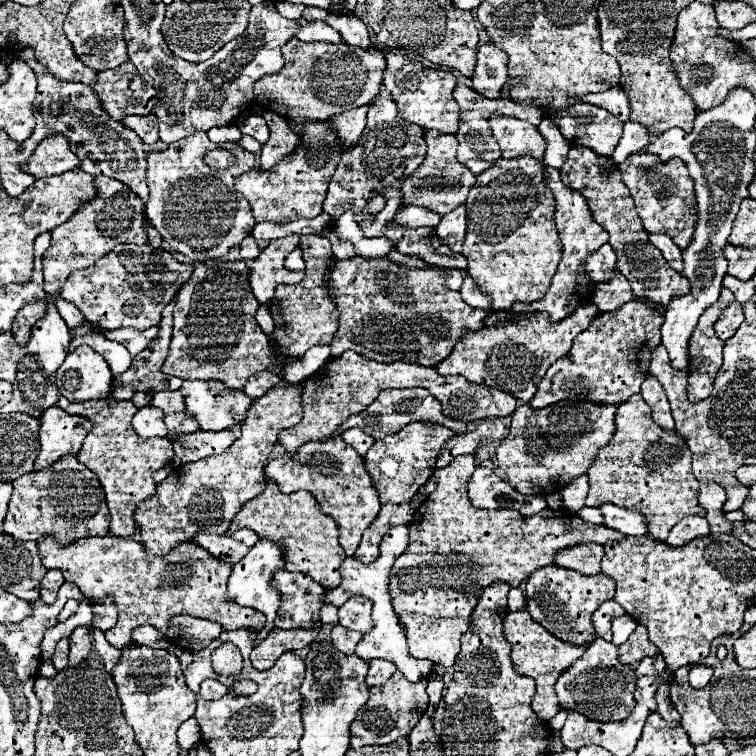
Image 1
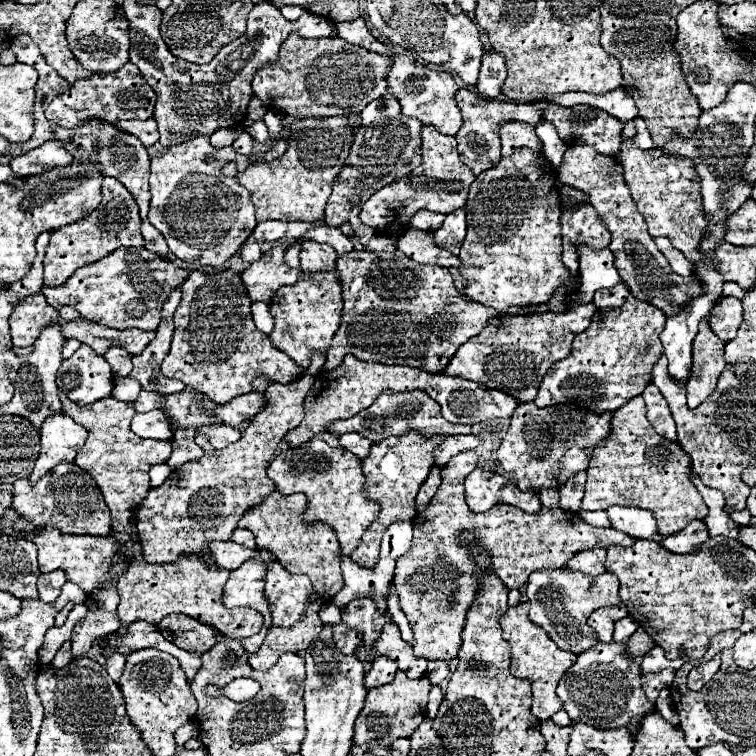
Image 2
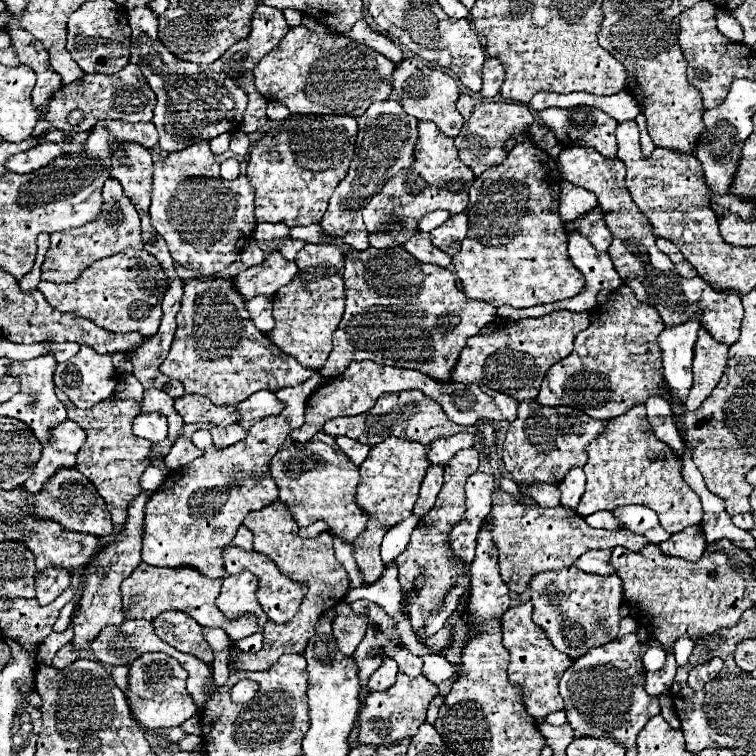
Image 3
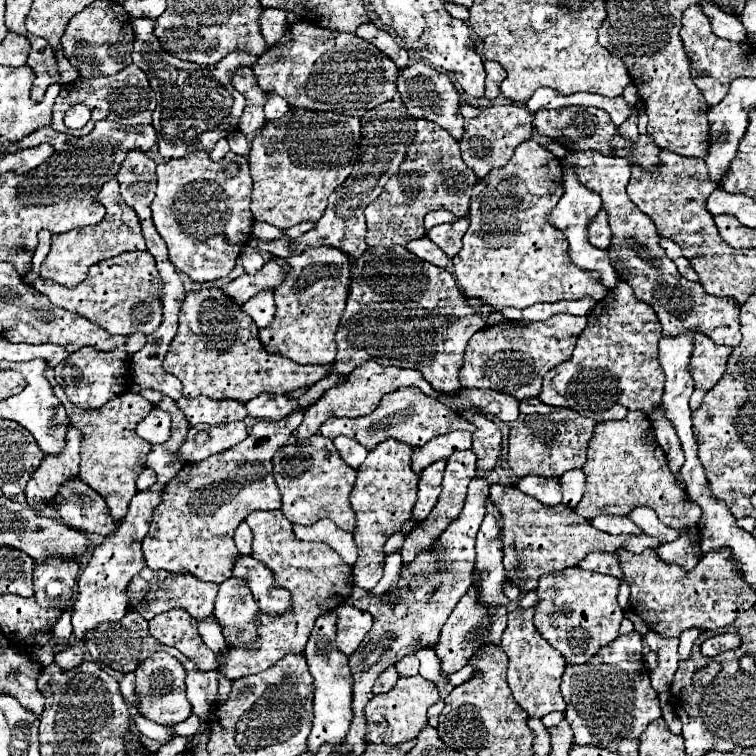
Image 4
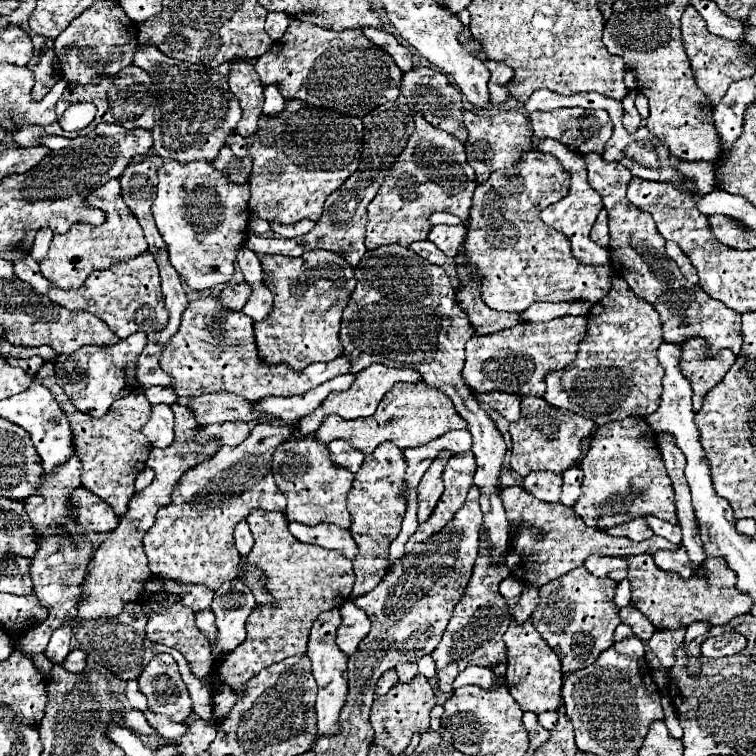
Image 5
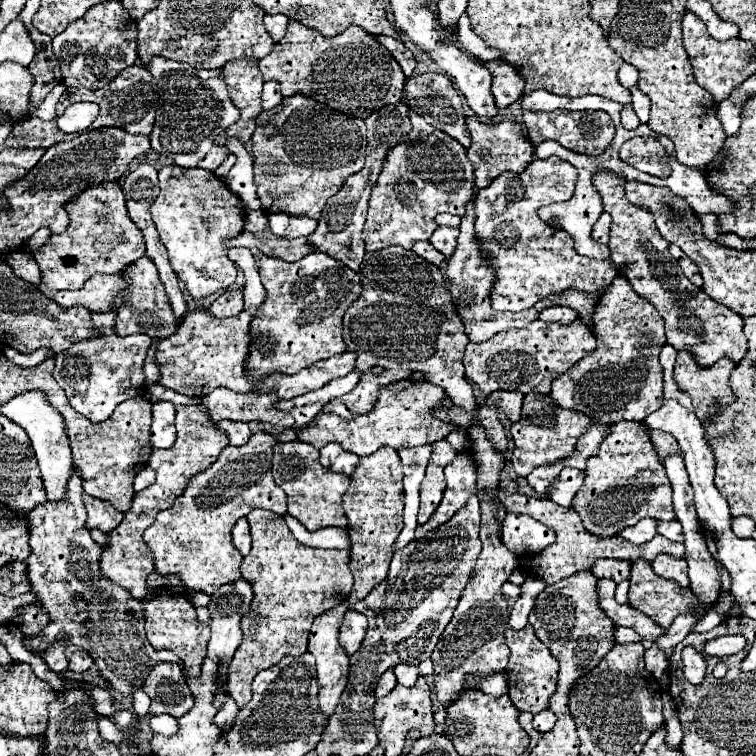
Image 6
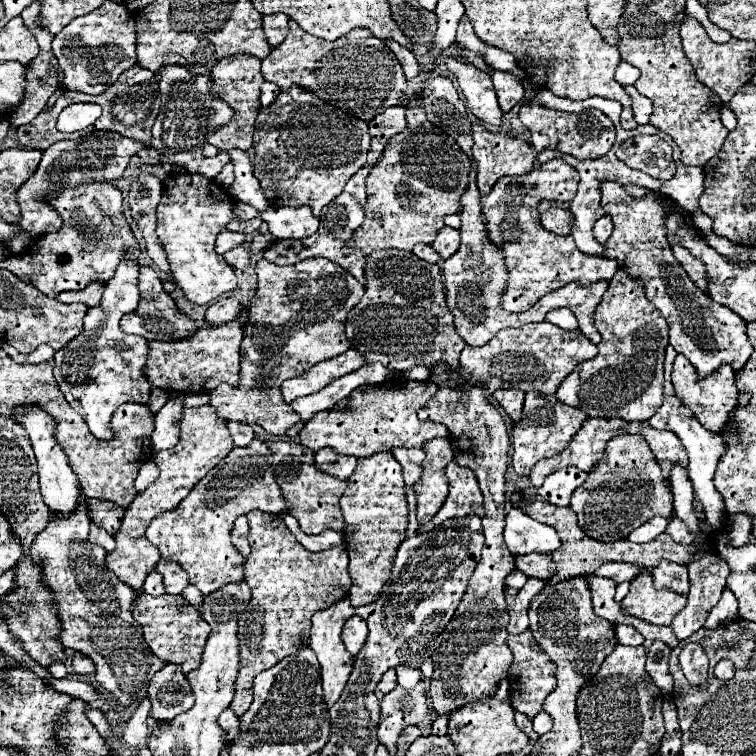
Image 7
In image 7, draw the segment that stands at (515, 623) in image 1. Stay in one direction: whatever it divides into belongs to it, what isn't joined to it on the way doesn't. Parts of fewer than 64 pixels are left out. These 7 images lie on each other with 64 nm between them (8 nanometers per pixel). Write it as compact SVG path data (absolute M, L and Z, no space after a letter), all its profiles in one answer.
M524 632L524 634L510 634L508 636L508 646L514 654L514 662L510 668L510 704L514 706L514 710L526 714L530 720L534 720L534 716L542 710L542 704L546 700L546 696L552 692L552 688L556 686L556 666L548 660L548 656L540 650L540 646L536 644L532 632Z

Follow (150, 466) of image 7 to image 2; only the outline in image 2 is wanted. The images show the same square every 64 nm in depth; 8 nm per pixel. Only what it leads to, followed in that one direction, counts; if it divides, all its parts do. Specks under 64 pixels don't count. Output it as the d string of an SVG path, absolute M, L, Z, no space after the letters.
M168 464L152 466L148 474L150 474L150 488L158 488L158 486L164 484L164 480L168 478L168 474L170 474L170 466L168 466Z

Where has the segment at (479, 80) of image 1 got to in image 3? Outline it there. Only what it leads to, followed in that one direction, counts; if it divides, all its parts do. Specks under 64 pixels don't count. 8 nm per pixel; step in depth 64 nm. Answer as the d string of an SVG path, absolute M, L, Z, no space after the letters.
M486 58L484 62L484 86L482 86L482 96L484 98L494 98L500 92L504 80L504 66L500 64L498 58Z

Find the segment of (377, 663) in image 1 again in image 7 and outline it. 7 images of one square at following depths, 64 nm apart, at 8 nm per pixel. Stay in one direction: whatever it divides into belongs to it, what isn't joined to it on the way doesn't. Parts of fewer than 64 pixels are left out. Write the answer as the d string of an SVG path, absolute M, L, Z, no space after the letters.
M388 670L384 676L382 676L382 680L378 682L378 686L376 686L376 696L382 700L382 696L384 694L388 694L388 692L392 692L394 688L396 688L396 672L394 670Z

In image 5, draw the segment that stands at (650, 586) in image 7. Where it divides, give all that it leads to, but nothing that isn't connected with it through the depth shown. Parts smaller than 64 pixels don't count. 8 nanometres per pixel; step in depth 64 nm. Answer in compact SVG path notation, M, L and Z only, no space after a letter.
M628 556L628 580L632 584L632 606L636 606L646 618L652 620L656 630L676 630L678 626L690 626L692 622L706 620L712 626L728 624L732 618L749 612L752 598L737 590L736 574L722 558L708 558L704 564L704 576L692 576L682 580L674 572L662 572L656 568L652 556Z

